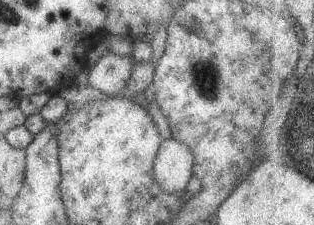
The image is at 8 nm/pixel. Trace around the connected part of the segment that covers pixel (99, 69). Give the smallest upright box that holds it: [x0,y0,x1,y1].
[88,52,132,96]

